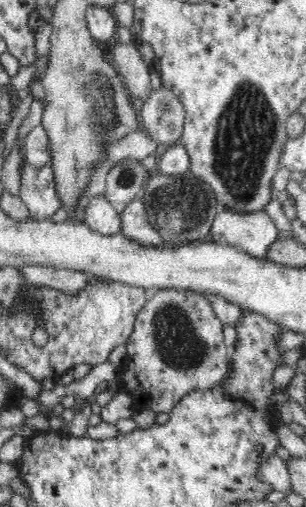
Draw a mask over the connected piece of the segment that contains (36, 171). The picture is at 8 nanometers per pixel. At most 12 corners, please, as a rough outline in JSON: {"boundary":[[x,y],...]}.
{"boundary":[[52,162],[26,163],[19,197],[29,217],[48,219],[63,207]]}

